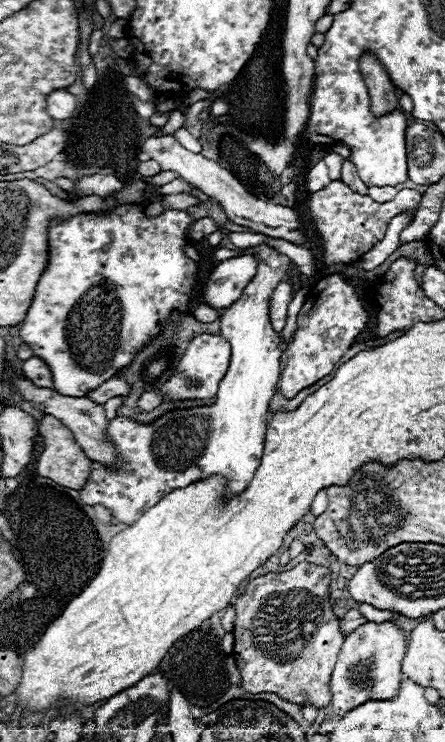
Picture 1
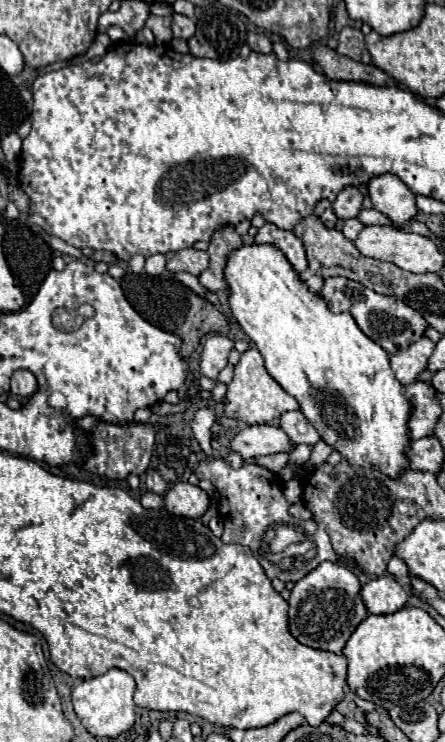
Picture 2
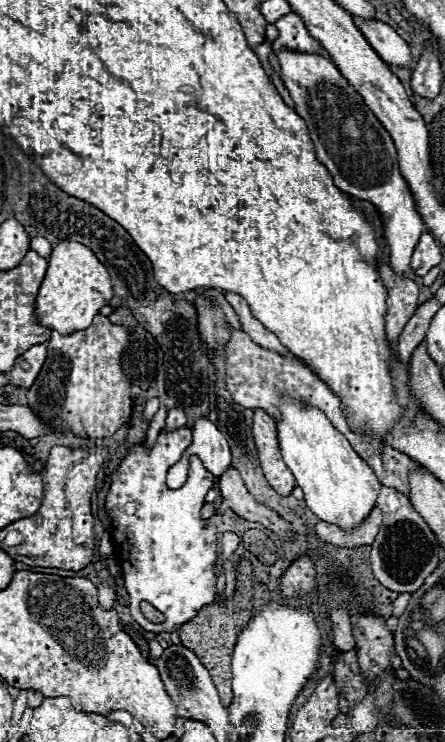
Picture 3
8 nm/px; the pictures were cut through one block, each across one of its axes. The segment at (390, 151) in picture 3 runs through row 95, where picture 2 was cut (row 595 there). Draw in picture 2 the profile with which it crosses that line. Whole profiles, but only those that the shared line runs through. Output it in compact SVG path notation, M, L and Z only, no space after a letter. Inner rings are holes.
M322 562L316 570L306 574L294 584L288 600L288 626L290 634L304 646L340 654L350 634L368 616L366 606L360 600L360 582L352 570L340 564ZM318 606L318 618L316 618Z

